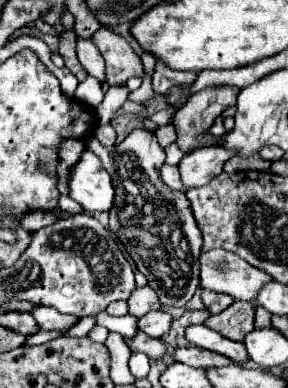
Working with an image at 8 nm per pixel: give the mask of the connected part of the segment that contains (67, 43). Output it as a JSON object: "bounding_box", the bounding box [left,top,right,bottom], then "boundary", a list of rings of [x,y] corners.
{"bounding_box":[58,31,88,81],"boundary":[[[64,31],[60,35],[60,47],[58,53],[62,55],[66,67],[76,75],[78,81],[84,81],[88,77],[88,73],[84,71],[84,67],[80,65],[78,57],[76,57],[76,33],[74,31]]]}

